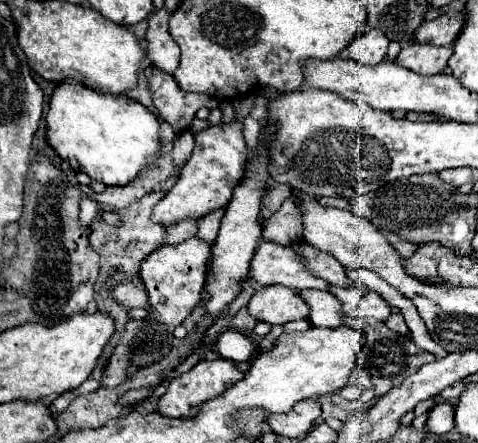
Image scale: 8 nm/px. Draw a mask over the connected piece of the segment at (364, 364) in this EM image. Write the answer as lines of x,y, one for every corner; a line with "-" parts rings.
348,320
350,326
354,326
356,330
364,332
364,344
356,356
356,368
352,370
350,376
350,386
358,386
360,390
372,388
376,392
376,396
384,396
388,394
392,388
400,386
400,382
408,376
414,374
422,368
422,364
432,362
434,354
420,350
412,340
392,332
390,328
386,328
384,322
378,320

